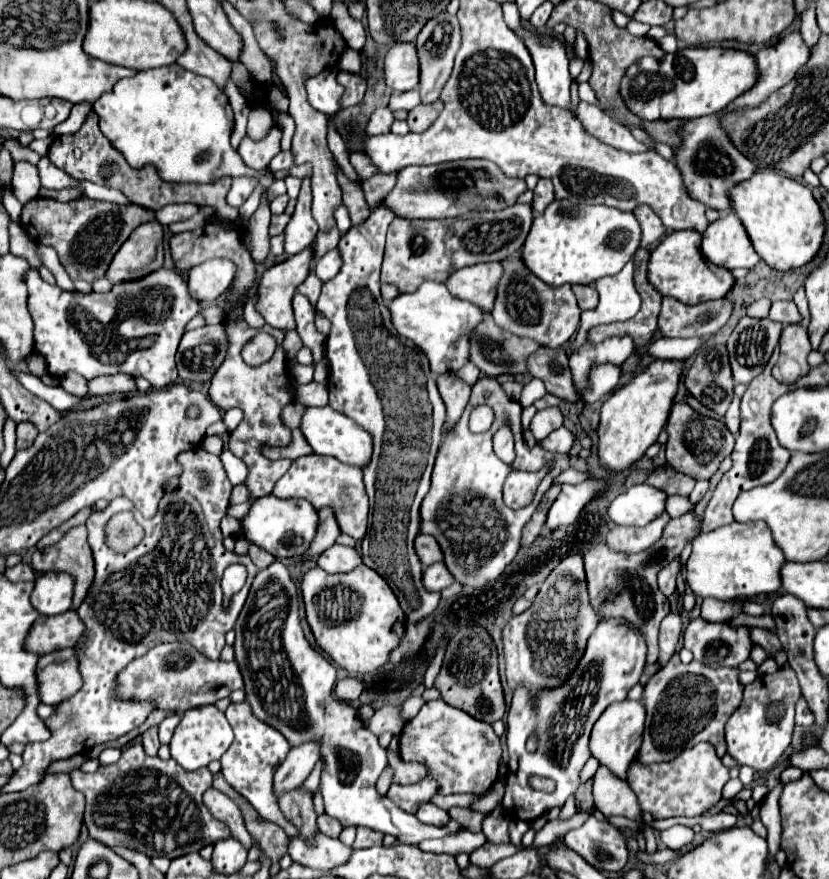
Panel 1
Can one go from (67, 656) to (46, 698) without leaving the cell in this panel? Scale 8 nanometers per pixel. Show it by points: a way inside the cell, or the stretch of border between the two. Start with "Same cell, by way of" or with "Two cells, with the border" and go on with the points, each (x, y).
Same cell, by way of (61, 677)

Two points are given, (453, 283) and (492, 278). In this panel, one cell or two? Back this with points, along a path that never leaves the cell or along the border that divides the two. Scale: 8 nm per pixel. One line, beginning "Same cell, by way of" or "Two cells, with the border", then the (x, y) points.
Same cell, by way of (489, 281)

